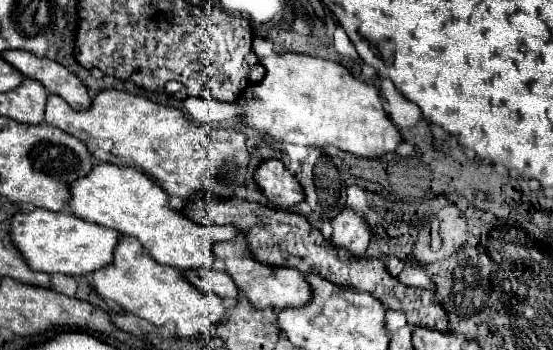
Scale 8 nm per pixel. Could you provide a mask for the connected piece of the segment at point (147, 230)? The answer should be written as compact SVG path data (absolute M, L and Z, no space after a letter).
M96 163L92 171L74 181L68 191L68 207L76 217L136 237L152 259L180 271L214 267L212 245L216 241L232 241L238 235L238 229L230 225L202 225L190 221L184 213L178 213L168 205L168 195L154 185L150 177L134 167L124 169L114 163Z

